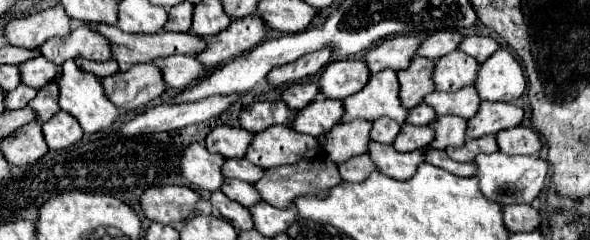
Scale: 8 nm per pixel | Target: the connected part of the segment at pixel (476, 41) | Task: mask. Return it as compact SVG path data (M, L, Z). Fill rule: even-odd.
M465 37L459 49L475 57L479 63L485 63L497 49L501 49L501 45L491 37Z

